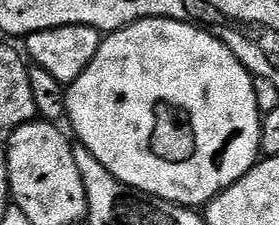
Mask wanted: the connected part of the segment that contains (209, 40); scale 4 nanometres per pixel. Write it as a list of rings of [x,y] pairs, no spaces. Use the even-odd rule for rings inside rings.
[[[172,17],[139,19],[129,27],[123,27],[120,31],[106,34],[102,38],[91,65],[83,69],[77,80],[68,84],[65,91],[65,109],[68,122],[73,122],[72,134],[81,138],[78,139],[80,146],[87,148],[119,182],[135,188],[136,191],[146,191],[148,195],[165,199],[168,203],[180,203],[182,207],[201,209],[220,191],[226,191],[232,183],[248,173],[261,155],[263,107],[257,104],[257,91],[253,88],[253,83],[255,84],[255,79],[251,72],[233,56],[229,47],[208,30]]]

